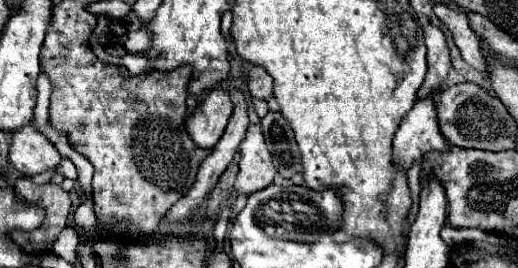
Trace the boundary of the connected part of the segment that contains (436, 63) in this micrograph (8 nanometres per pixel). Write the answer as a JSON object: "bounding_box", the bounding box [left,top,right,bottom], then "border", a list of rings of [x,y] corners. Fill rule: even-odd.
{"bounding_box":[418,24,450,98],"border":[[[426,24],[424,26],[424,42],[428,48],[428,72],[426,78],[418,90],[418,98],[426,98],[434,88],[440,88],[446,84],[448,72],[450,72],[450,54],[448,54],[448,44],[440,28]]]}

